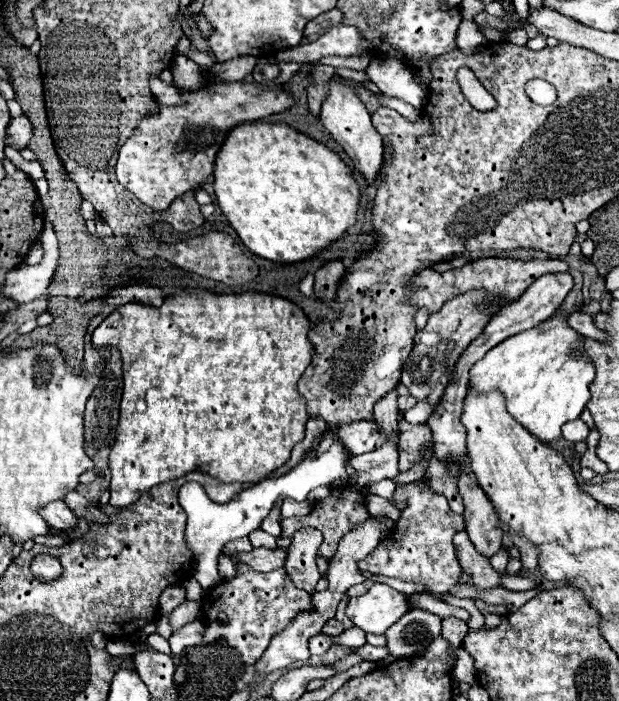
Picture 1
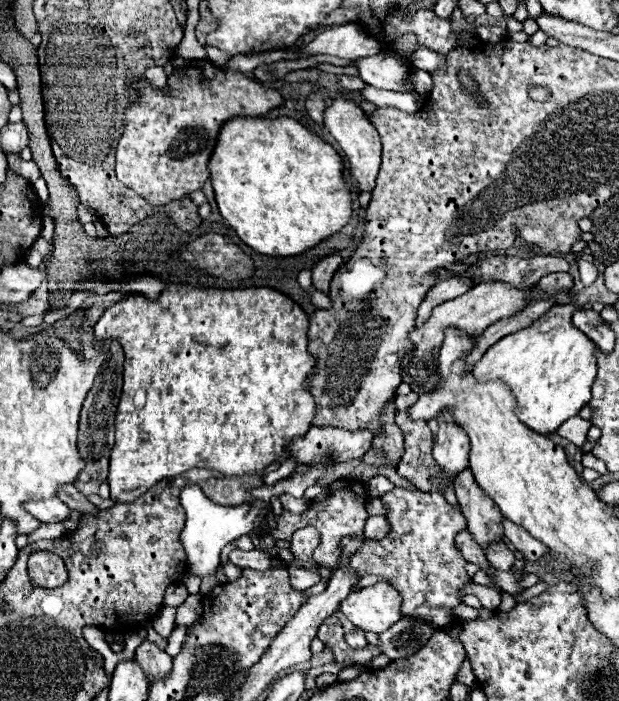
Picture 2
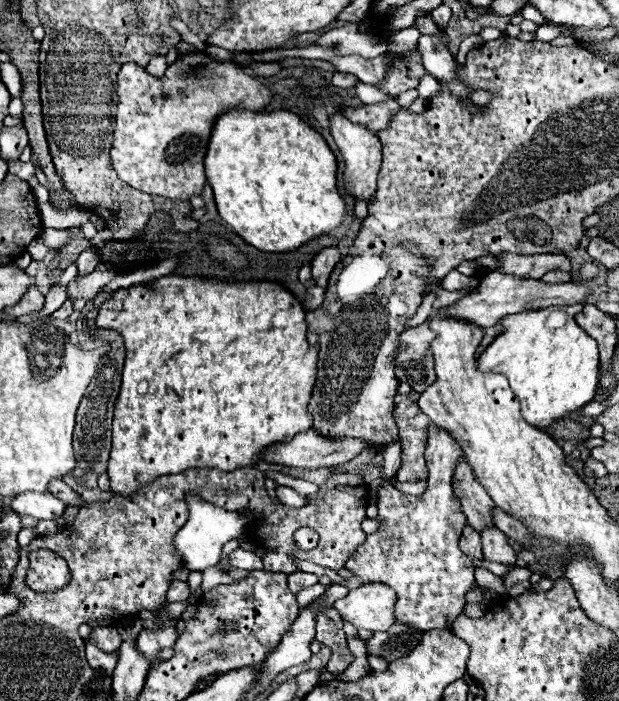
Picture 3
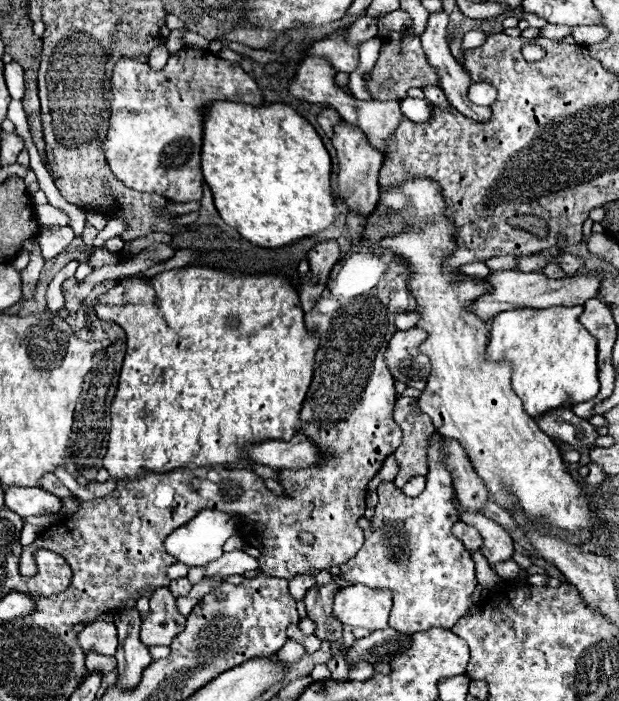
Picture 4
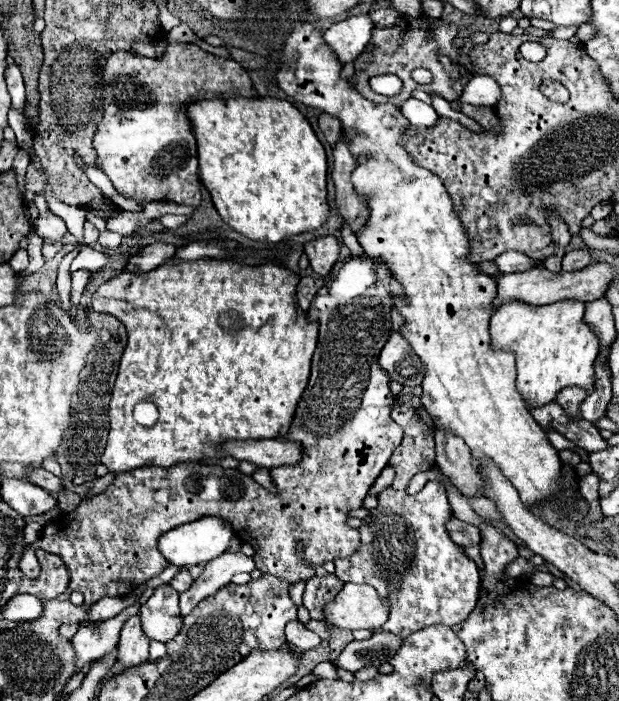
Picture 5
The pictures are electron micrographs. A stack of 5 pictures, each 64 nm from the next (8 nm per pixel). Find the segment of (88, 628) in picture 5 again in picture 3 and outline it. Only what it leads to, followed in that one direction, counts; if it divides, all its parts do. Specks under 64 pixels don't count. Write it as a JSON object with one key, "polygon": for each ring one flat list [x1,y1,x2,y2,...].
{"polygon":[[98,624,90,630,90,636,86,640,88,644,98,646,102,652,106,654,114,654,122,642,118,630,114,626,106,626,106,624]]}

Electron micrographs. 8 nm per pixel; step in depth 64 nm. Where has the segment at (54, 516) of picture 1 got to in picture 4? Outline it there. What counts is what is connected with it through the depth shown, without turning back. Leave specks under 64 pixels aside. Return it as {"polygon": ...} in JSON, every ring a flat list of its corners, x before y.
{"polygon":[[8,486,4,494,4,504,22,518,58,512,62,506,60,498,48,494,42,488,28,488,28,486]]}

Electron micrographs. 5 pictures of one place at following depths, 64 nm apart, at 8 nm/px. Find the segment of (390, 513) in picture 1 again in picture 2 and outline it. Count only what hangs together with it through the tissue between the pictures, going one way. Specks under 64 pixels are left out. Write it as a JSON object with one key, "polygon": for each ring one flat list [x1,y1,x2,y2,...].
{"polygon":[[379,497,369,498,366,503,366,510,369,516,384,515,386,512,388,512]]}

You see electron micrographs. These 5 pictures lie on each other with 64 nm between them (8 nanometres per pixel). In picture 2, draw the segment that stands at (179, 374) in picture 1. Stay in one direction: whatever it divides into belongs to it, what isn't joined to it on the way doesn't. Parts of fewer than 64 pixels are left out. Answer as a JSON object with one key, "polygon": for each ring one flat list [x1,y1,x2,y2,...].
{"polygon":[[166,284,160,298,158,300,148,300,146,296,142,294,128,294,124,296,120,302,108,306,102,314,102,318,96,322,94,326,94,334,96,338,116,338,122,348,124,348,124,354,126,354,126,362,124,362,124,394,122,394,122,404,118,404,118,412,116,412,116,442,114,442,114,448,112,448,112,454,110,454,110,472,108,472,108,484,110,484,110,498,114,502,134,502,140,494,144,494,148,488,152,488,156,482,164,480,164,478,174,478,182,472,188,472,192,468,212,468,212,470,218,470,222,476,240,476,240,474,246,474,246,472,264,472,264,468,272,462,284,462,286,460,286,450,284,446,288,446,288,442,292,442,292,438,296,436,304,436,308,432,308,428,312,426,312,418,314,418,314,402,312,402,312,394,308,392,306,384,308,384,308,378,310,378,310,370,314,368,316,364,316,358,312,354,308,354,308,338,306,338,306,330,308,330,308,316,306,312,288,296,284,296,282,292,274,290,274,288,232,288,232,290,220,290,220,288,204,288,204,286,192,286,192,284]]}

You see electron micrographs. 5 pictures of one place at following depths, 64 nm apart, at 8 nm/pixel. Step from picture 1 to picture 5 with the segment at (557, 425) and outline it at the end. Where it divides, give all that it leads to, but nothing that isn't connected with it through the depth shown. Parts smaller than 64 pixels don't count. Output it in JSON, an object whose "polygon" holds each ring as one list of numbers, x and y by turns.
{"polygon":[[560,300,546,306,506,302,490,320,490,334,496,348,512,348,516,354,516,388,530,406,542,406,556,398,566,386,584,386,594,392,594,360,600,340,584,322,584,302]]}

